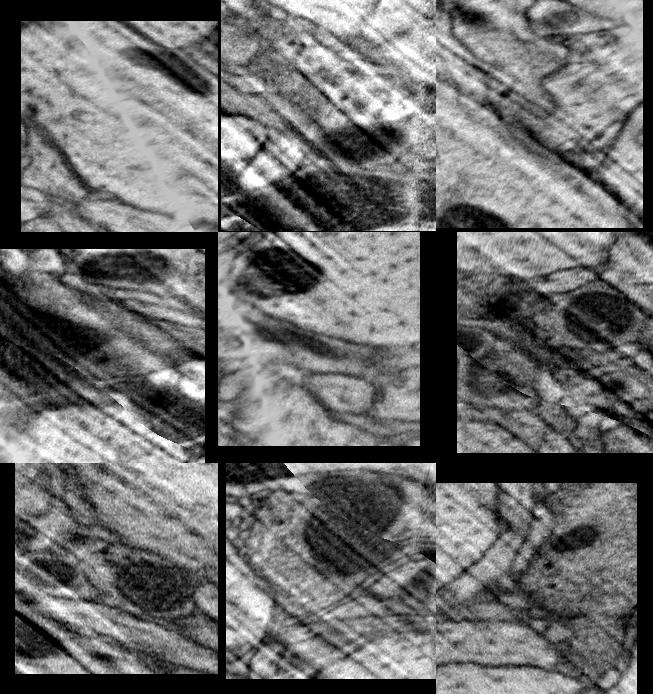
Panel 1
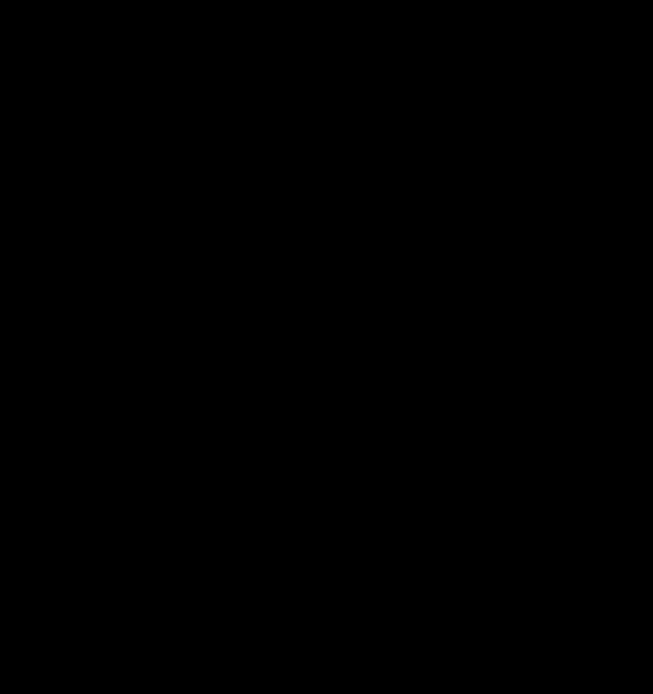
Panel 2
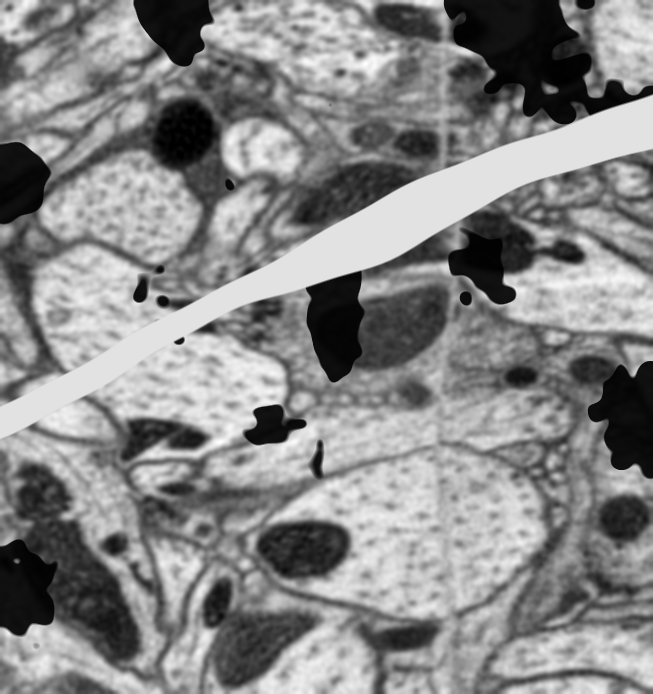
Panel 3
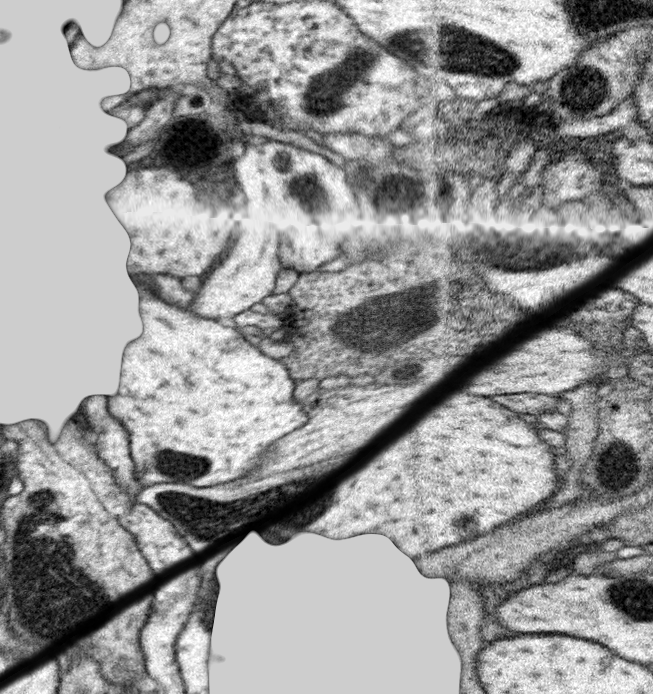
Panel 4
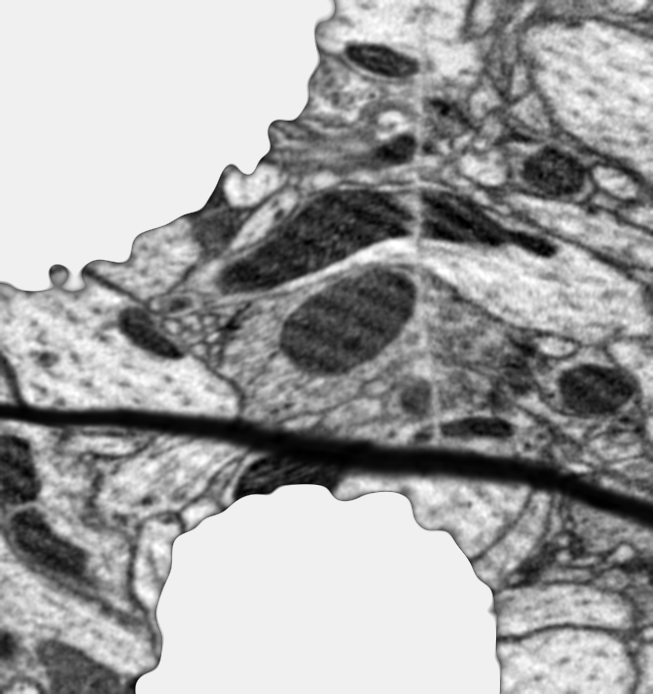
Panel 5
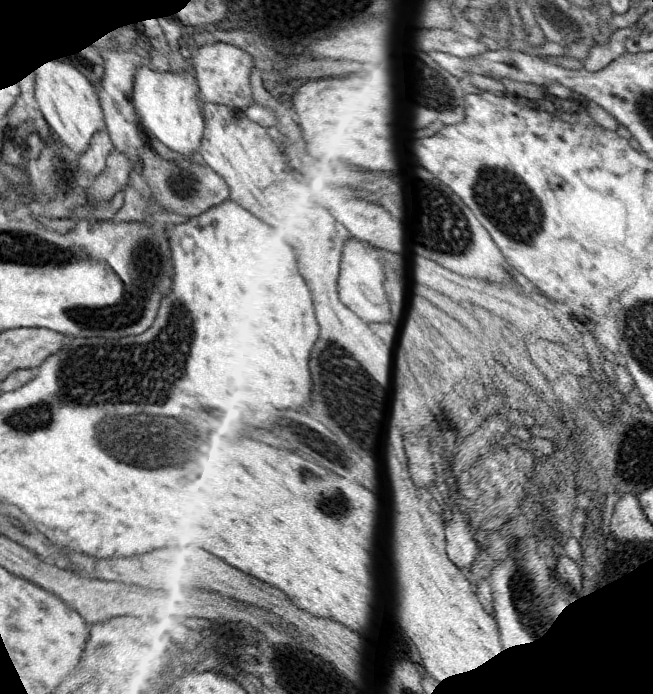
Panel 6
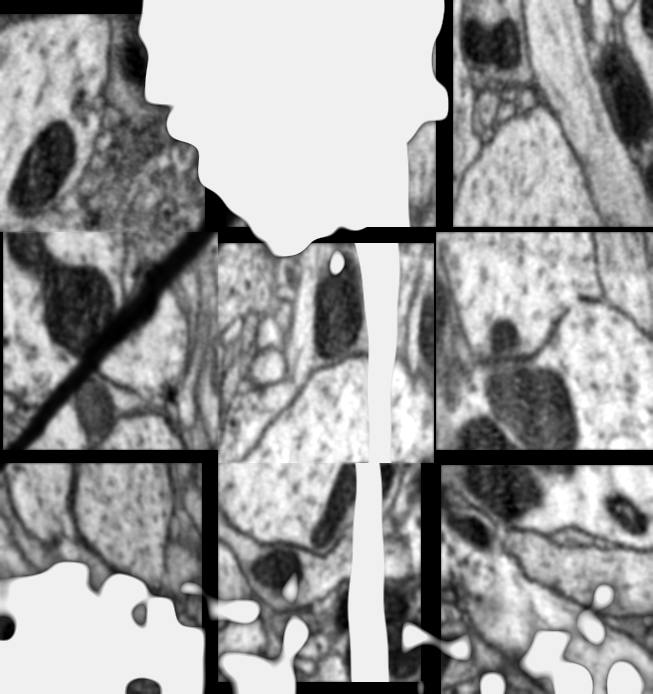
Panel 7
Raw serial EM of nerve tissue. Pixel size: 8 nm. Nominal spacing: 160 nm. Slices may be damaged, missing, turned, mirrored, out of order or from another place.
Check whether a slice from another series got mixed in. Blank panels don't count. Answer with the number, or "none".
none

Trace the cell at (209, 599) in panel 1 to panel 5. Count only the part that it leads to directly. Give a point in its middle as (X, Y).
(622, 185)

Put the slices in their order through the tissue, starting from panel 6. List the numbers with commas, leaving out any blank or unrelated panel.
6, 7, 4, 3, 5, 1

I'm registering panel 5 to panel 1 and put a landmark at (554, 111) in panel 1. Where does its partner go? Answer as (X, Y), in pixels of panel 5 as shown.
(77, 539)

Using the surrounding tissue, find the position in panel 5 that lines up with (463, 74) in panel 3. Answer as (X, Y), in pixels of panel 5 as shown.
(438, 113)

